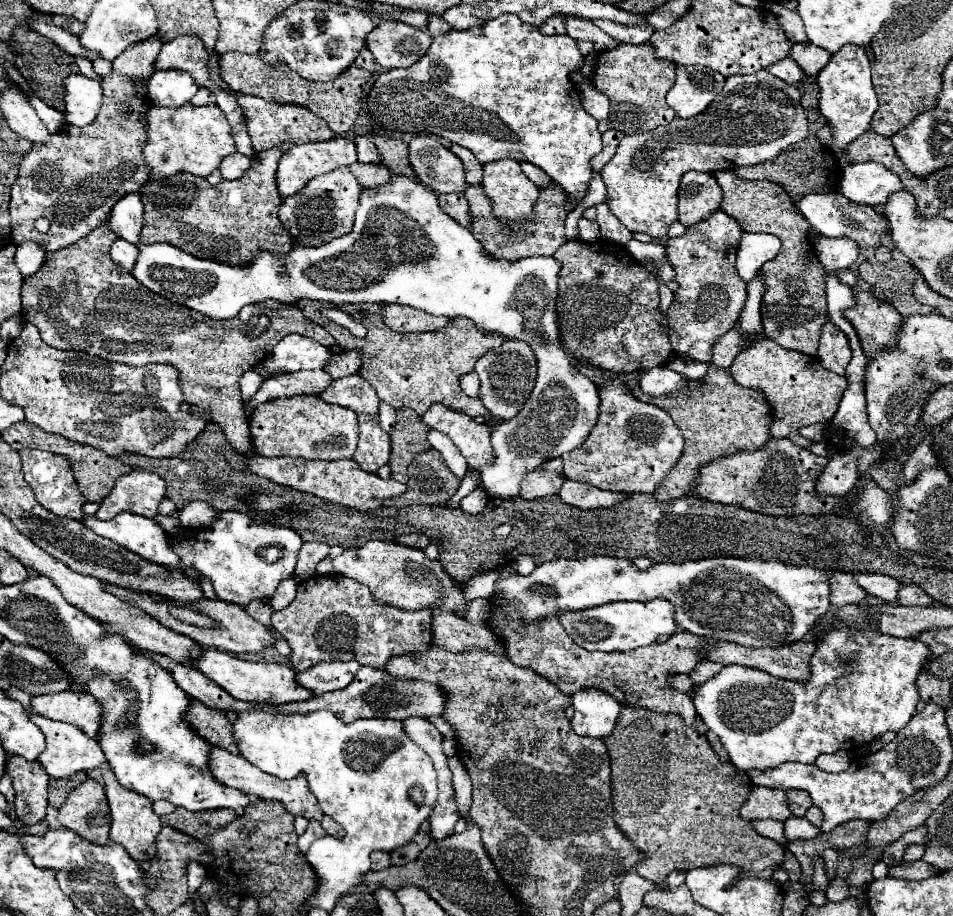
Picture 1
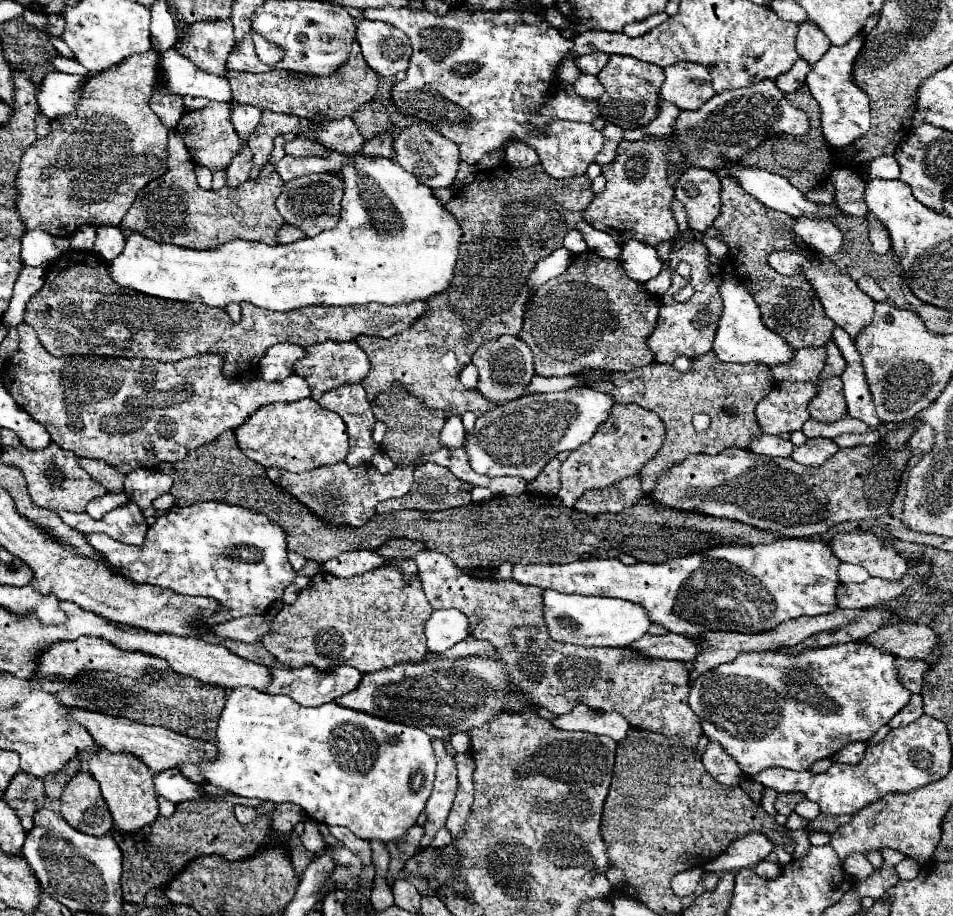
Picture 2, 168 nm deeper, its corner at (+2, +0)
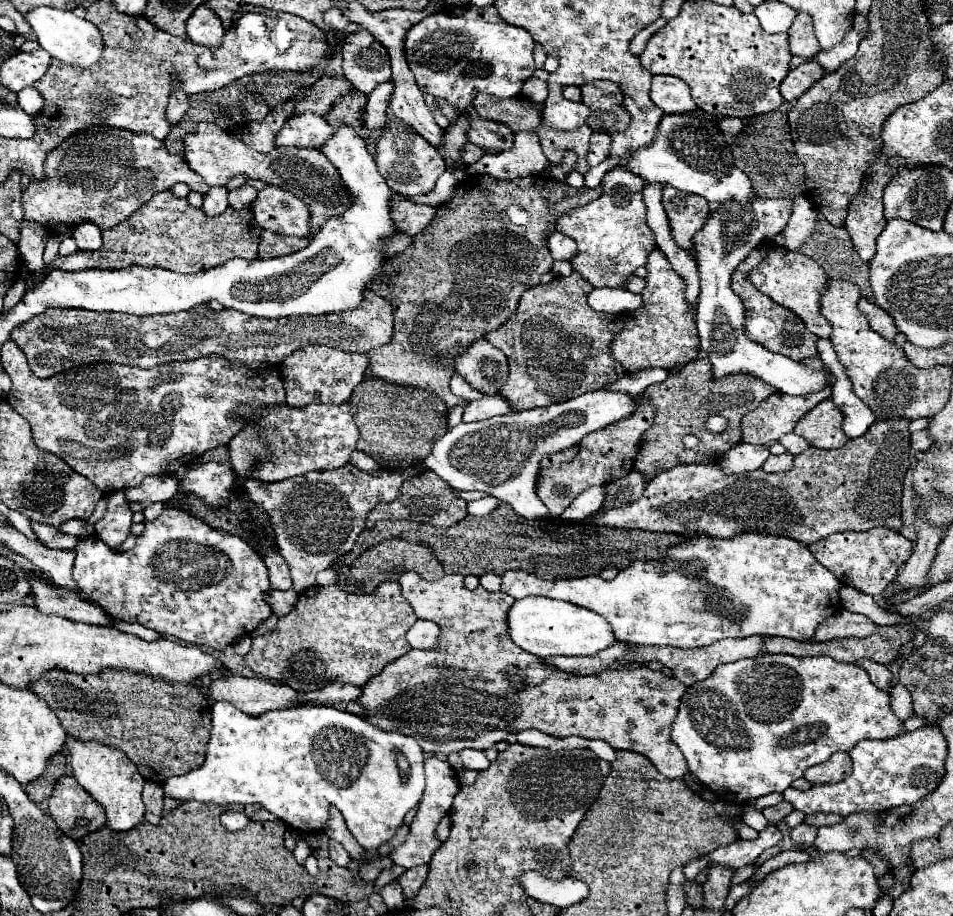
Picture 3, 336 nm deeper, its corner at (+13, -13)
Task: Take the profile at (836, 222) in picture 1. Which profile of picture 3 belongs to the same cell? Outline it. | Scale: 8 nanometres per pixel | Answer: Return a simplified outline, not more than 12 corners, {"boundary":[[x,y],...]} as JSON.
{"boundary":[[701,109],[661,119],[655,143],[613,167],[709,203],[759,199]]}

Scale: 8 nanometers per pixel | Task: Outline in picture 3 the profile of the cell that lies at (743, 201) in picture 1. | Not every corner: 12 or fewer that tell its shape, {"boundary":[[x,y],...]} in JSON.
{"boundary":[[761,243],[731,275],[745,335],[801,361],[817,355],[805,325],[749,281],[773,247]]}

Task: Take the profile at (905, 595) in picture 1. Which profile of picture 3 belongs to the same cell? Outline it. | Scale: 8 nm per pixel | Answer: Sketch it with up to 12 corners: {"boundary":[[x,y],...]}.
{"boundary":[[885,527],[809,545],[843,585],[881,595],[913,543]]}

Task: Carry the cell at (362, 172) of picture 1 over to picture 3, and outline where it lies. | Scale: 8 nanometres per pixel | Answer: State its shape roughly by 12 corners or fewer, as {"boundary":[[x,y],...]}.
{"boundary":[[393,83],[379,85],[365,109],[365,145],[375,157],[375,141],[387,125]]}

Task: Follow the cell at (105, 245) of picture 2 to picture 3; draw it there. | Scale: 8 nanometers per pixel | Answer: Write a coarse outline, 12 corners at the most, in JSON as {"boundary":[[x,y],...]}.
{"boundary":[[93,223],[73,231],[79,251],[99,251],[101,231]]}

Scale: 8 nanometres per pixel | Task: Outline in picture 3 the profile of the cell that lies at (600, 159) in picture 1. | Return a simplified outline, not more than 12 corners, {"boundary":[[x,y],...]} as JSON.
{"boundary":[[593,133],[587,163],[599,165],[609,155],[611,137]]}

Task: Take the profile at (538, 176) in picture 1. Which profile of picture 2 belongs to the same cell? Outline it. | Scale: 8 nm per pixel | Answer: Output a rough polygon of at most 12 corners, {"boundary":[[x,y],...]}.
{"boundary":[[510,140],[504,148],[512,168],[538,164],[532,146]]}

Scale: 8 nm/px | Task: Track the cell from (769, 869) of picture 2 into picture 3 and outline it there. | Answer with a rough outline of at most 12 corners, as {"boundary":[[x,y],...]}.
{"boundary":[[753,864],[733,873],[733,885],[745,883],[759,866]]}

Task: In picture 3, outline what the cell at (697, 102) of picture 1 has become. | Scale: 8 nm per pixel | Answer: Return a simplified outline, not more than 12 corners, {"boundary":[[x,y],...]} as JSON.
{"boundary":[[653,75],[651,101],[665,113],[697,109],[689,85]]}

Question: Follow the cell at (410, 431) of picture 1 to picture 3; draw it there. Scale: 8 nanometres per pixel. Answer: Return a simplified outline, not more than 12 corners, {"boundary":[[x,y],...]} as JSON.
{"boundary":[[367,379],[349,403],[357,449],[407,469],[447,431],[445,401]]}

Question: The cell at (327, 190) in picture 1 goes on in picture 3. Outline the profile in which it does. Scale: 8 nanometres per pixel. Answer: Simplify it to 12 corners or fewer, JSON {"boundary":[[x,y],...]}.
{"boundary":[[279,187],[253,203],[259,227],[309,237],[307,203]]}

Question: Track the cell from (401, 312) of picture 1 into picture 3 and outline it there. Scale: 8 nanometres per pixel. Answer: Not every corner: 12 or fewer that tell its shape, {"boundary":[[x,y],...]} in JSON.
{"boundary":[[391,303],[259,319],[47,309],[11,339],[37,377],[207,355],[279,367],[303,345],[387,345]]}

